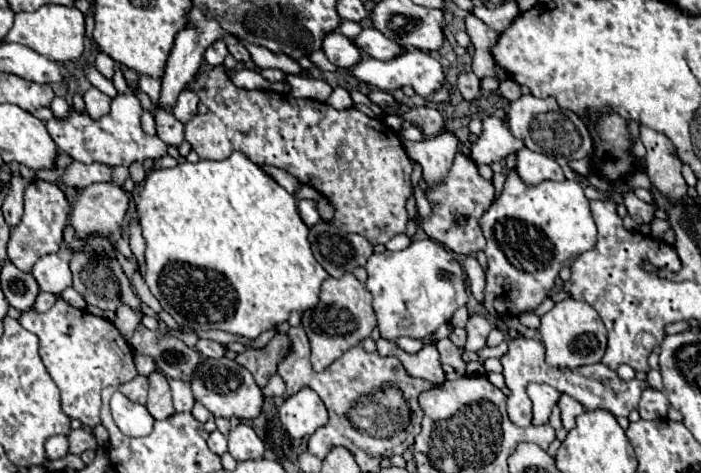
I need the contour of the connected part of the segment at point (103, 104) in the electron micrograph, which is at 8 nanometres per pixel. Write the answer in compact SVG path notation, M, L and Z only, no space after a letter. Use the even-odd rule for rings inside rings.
M90 87L86 93L84 93L84 103L86 103L86 111L92 119L98 119L102 115L106 115L110 111L110 103L112 99L108 95L104 95L100 89L96 87Z

